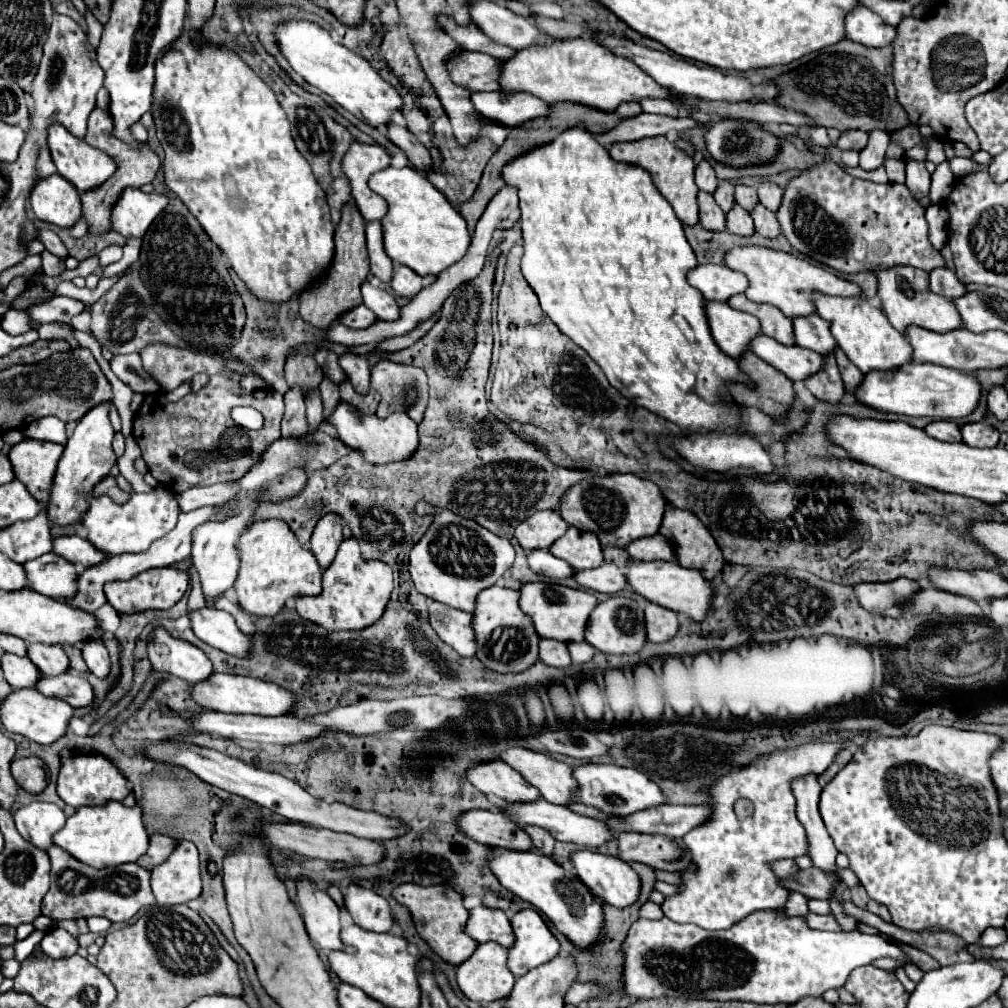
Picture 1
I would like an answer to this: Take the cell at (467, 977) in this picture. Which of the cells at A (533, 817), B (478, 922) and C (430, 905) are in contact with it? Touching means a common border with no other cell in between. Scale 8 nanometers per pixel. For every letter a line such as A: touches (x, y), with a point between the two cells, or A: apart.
A: apart
B: touches (494, 942)
C: touches (468, 957)

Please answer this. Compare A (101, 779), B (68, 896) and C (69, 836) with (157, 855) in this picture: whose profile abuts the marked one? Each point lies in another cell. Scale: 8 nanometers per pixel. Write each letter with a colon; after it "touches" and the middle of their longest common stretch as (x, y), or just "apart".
A: apart
B: touches (141, 866)
C: touches (146, 849)

